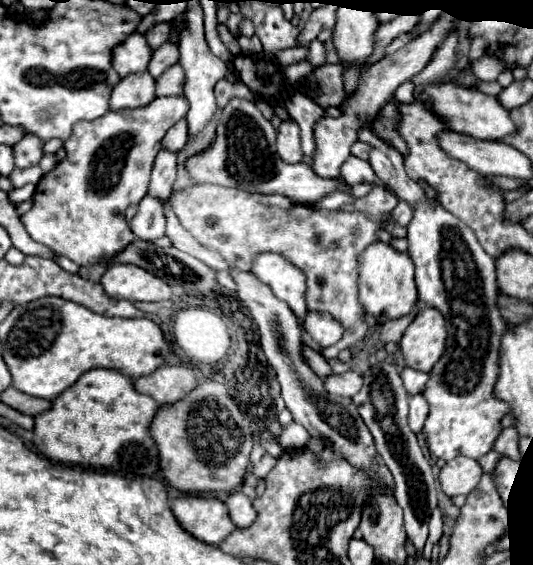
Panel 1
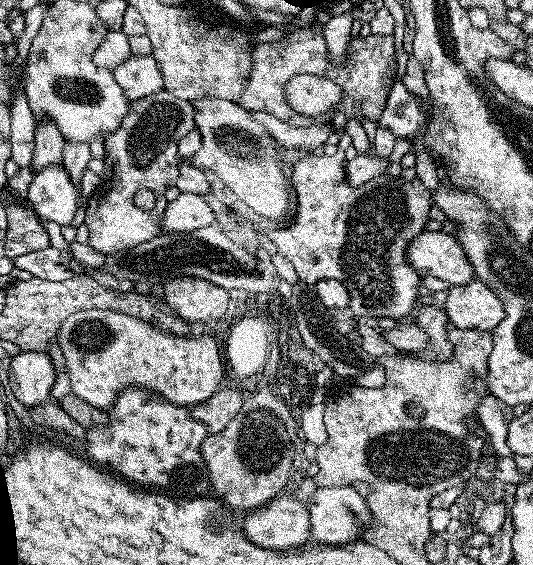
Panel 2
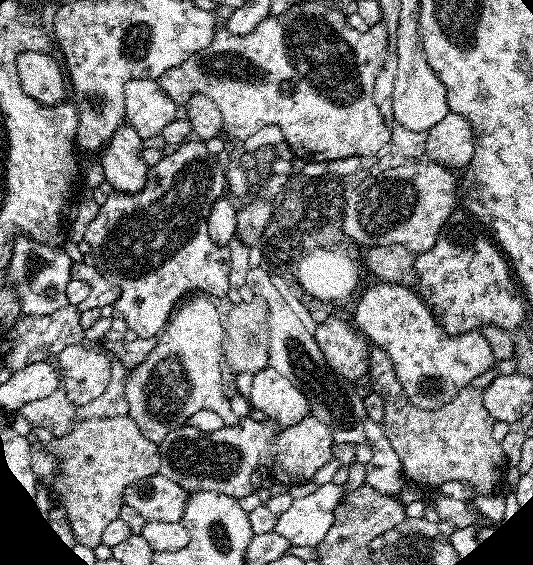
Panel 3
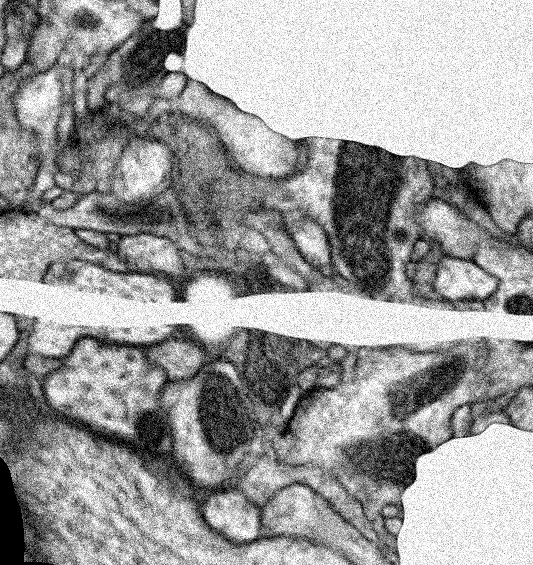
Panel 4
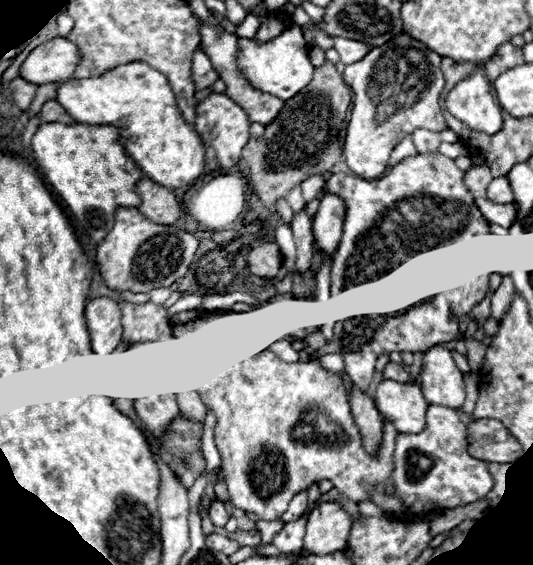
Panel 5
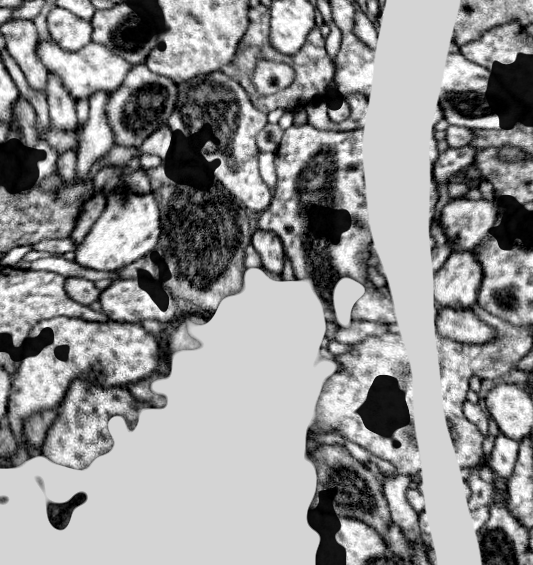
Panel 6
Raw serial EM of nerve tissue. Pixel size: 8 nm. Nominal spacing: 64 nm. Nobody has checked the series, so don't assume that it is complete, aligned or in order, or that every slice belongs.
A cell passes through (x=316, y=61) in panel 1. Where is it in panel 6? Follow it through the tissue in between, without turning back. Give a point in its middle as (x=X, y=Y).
(x=365, y=27)

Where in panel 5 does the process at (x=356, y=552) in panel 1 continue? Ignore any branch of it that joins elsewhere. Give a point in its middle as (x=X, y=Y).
(x=218, y=517)

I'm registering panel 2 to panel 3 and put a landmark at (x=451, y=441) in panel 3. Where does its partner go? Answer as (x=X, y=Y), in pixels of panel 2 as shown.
(x=33, y=314)

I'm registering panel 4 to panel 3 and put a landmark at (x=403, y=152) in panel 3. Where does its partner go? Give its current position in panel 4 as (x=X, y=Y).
(x=257, y=470)

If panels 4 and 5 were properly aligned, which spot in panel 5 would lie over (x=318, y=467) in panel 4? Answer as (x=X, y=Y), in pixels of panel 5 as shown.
(x=199, y=402)

